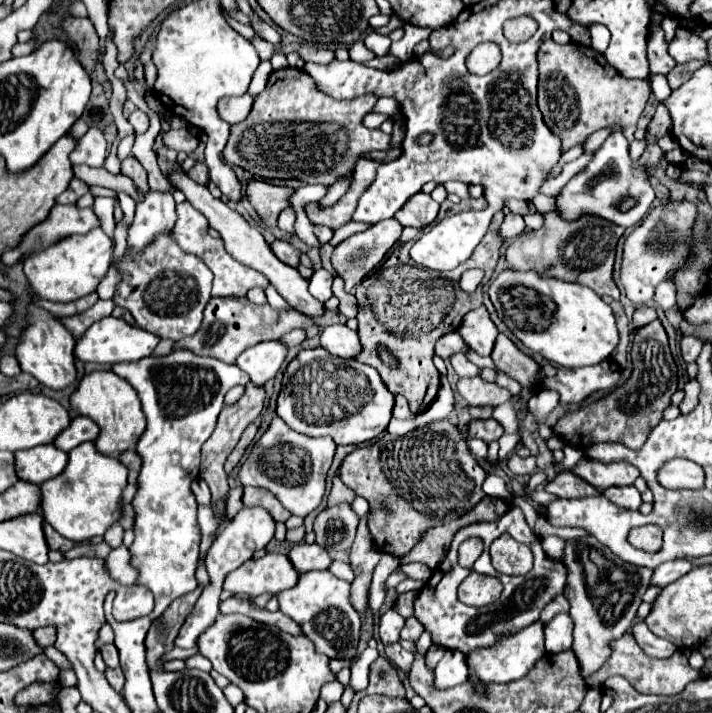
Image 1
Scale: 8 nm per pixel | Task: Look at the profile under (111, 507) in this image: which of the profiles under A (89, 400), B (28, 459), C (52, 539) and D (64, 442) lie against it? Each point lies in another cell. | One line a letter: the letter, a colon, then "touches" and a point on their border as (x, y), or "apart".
A: touches (103, 453)
B: touches (59, 473)
C: touches (60, 532)
D: touches (81, 443)

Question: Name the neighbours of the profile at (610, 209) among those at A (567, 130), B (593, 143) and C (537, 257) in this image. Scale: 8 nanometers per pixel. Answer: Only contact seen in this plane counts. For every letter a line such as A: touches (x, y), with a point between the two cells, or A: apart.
A: touches (623, 134)
B: touches (604, 140)
C: touches (591, 215)

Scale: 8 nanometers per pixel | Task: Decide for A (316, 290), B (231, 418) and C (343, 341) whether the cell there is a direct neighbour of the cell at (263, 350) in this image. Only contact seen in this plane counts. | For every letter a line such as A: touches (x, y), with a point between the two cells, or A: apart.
A: apart
B: touches (255, 384)
C: apart

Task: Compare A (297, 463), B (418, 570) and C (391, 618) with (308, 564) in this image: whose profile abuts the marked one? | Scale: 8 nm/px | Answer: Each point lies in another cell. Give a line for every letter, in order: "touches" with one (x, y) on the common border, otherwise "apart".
A: apart
B: apart
C: apart

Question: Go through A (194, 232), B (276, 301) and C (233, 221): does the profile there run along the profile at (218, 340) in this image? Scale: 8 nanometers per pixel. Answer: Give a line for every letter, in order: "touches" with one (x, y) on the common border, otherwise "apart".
A: touches (229, 296)
B: touches (277, 309)
C: touches (301, 313)

